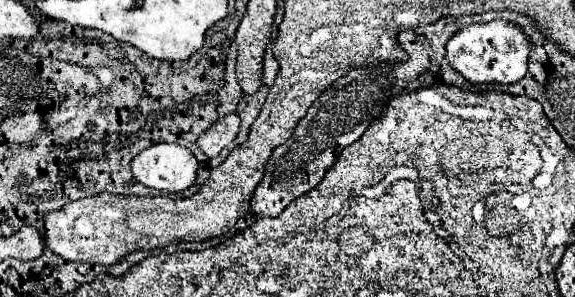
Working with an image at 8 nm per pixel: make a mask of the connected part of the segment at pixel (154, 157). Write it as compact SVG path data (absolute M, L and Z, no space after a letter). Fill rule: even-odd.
M153 144L133 158L131 170L135 180L149 188L181 192L195 182L197 160L179 144Z

